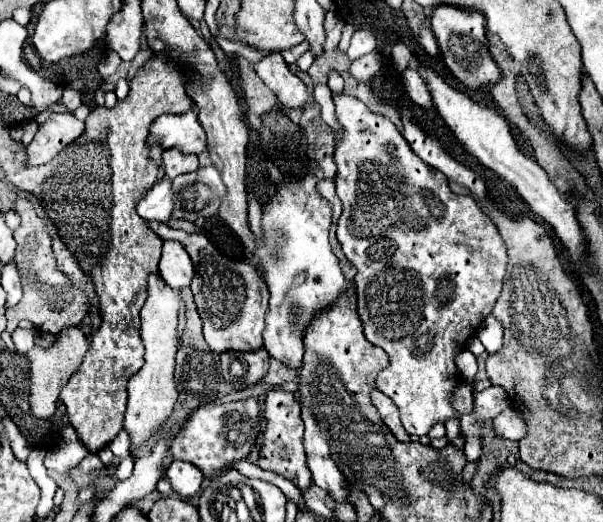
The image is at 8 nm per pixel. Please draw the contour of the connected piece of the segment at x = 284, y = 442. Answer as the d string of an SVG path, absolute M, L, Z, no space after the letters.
M274 385L264 399L264 417L266 417L266 433L260 451L260 467L270 469L286 479L290 479L298 489L308 487L312 483L310 469L306 465L306 453L302 447L302 419L300 419L300 403L294 393L284 391L280 385Z

